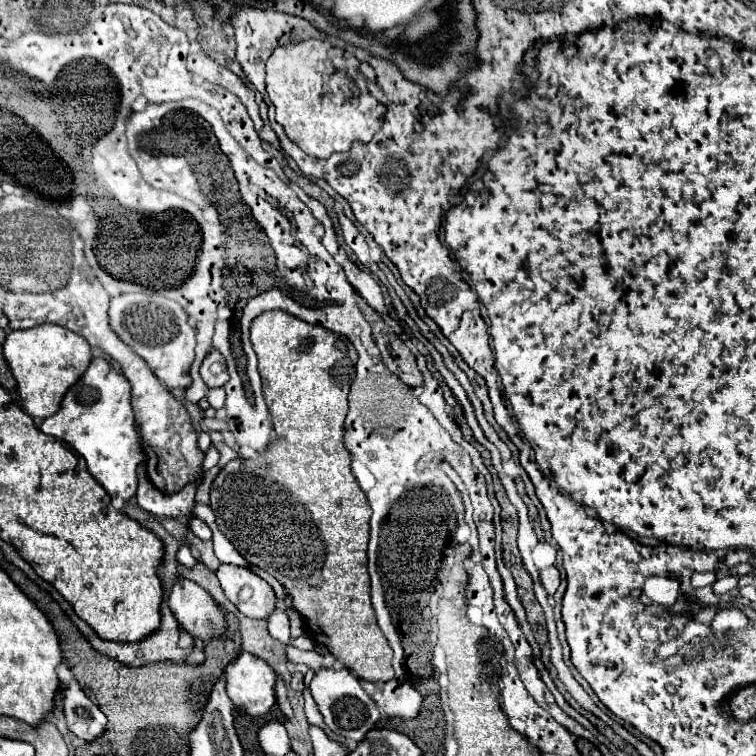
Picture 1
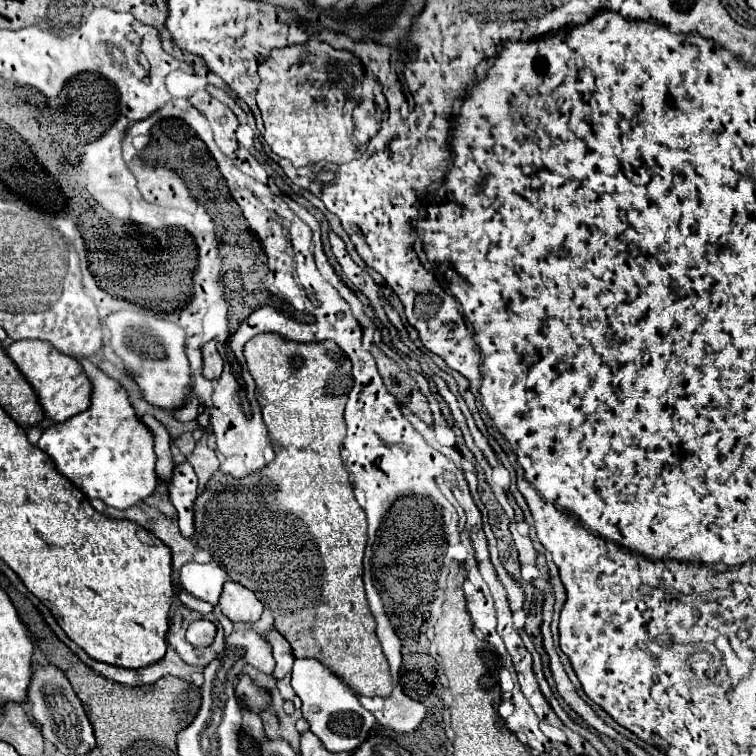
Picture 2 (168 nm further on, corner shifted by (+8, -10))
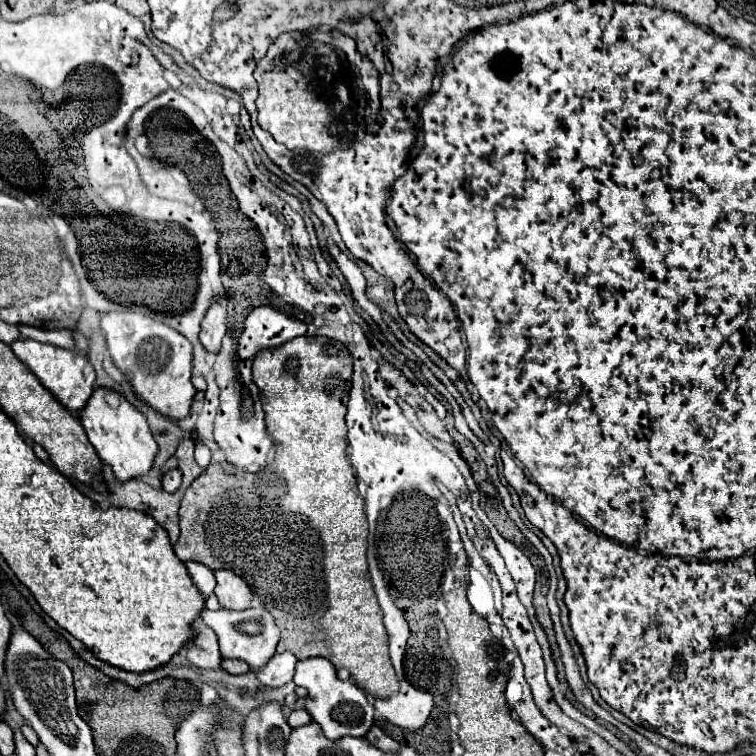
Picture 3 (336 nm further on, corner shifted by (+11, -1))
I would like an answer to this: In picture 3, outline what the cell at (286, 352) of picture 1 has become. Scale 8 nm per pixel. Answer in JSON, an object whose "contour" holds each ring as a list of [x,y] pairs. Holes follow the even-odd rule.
{"contour":[[[345,344],[341,346],[279,346],[271,352],[257,354],[253,362],[253,378],[255,384],[261,390],[263,400],[263,412],[267,422],[267,432],[275,442],[275,462],[269,466],[269,474],[277,472],[277,480],[265,480],[263,476],[257,478],[257,474],[251,474],[247,478],[245,470],[233,468],[229,462],[221,464],[209,464],[207,470],[185,490],[179,510],[179,526],[181,536],[177,540],[175,554],[183,562],[199,562],[205,564],[211,570],[233,570],[237,576],[245,578],[245,582],[251,586],[251,590],[259,596],[259,600],[265,604],[265,608],[273,614],[277,626],[281,628],[281,642],[277,646],[277,652],[291,652],[297,656],[297,660],[307,660],[313,656],[323,656],[335,664],[335,668],[347,668],[351,672],[351,678],[359,688],[363,688],[367,694],[375,698],[389,698],[399,692],[399,682],[395,678],[393,664],[389,660],[387,652],[387,630],[383,626],[383,612],[379,608],[373,582],[367,570],[367,516],[365,516],[365,500],[357,490],[357,478],[353,474],[351,462],[347,460],[345,448],[347,448],[347,426],[345,426],[345,414],[347,414],[347,402],[349,402],[349,390],[337,390],[337,378],[341,382],[351,382],[349,374],[349,350]]]}

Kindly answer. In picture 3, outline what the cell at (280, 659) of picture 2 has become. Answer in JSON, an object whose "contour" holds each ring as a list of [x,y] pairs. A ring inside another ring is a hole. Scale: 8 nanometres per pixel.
{"contour":[[[283,652],[283,654],[275,654],[255,674],[257,674],[261,684],[271,686],[271,688],[279,688],[279,686],[285,686],[287,682],[293,680],[295,664],[297,664],[297,658],[293,654],[289,654],[289,652]]]}

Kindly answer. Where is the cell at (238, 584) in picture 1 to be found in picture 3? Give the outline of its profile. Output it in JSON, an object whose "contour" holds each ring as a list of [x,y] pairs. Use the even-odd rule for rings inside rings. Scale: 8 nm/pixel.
{"contour":[[[215,570],[215,594],[219,598],[219,604],[229,610],[245,610],[251,606],[253,592],[247,586],[243,578],[239,578],[231,570]]]}

